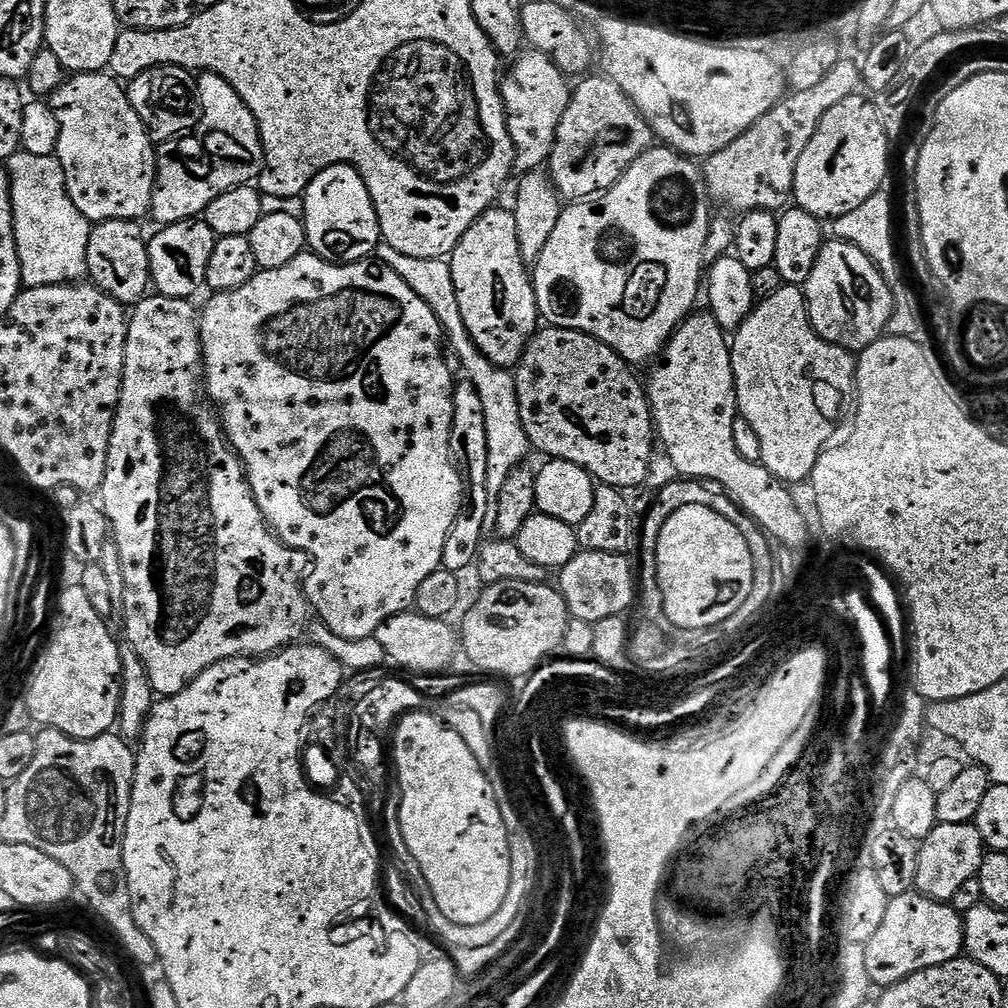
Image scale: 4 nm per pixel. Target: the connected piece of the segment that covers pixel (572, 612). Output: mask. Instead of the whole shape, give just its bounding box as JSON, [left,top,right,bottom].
[558,552,638,624]

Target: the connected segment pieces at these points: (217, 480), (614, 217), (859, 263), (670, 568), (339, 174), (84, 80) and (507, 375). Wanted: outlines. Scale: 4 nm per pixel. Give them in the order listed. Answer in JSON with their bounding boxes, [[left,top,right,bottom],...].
[[102,294,310,698],[530,146,714,366],[802,239,894,354],[656,506,757,630],[302,164,381,264],[50,71,158,225],[390,252,530,505]]

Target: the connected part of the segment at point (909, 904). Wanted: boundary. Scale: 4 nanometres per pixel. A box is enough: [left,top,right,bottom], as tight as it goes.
[864,890,964,989]

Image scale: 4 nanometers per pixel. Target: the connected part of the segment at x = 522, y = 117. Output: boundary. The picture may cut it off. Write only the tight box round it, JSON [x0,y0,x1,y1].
[500,50,574,173]

